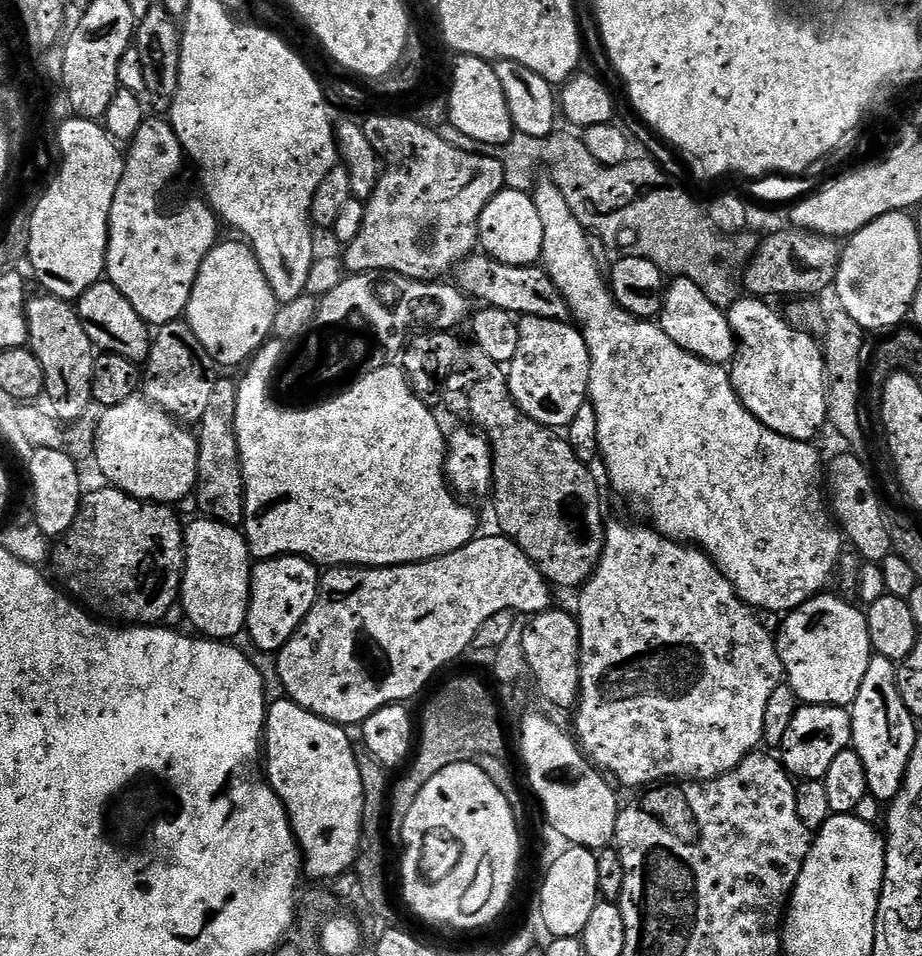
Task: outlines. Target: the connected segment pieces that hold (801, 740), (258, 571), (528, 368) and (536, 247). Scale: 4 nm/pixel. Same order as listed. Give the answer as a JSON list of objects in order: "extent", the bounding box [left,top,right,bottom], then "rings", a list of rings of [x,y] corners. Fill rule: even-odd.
[{"extent":[782,704,852,781],"rings":[[[809,704],[797,707],[794,722],[786,730],[782,745],[782,763],[789,776],[797,781],[823,780],[826,770],[838,754],[849,751],[852,743],[852,714],[847,707],[834,704]]]},{"extent":[246,556,321,654],"rings":[[[278,556],[274,560],[261,560],[253,567],[246,629],[257,647],[264,652],[276,654],[286,646],[286,642],[298,630],[306,614],[310,614],[317,596],[320,595],[321,575],[321,569],[304,556]]]},{"extent":[506,316,590,430],"rings":[[[537,316],[523,317],[518,323],[518,354],[514,354],[511,364],[507,365],[506,375],[512,401],[530,418],[534,418],[534,422],[544,424],[553,430],[567,429],[574,421],[575,414],[589,399],[590,354],[586,350],[584,335],[579,327],[563,320]]]},{"extent":[478,186,544,268],"rings":[[[508,186],[495,196],[486,206],[486,210],[482,210],[478,244],[487,255],[502,264],[526,268],[539,265],[544,255],[542,221],[538,219],[538,210],[531,195]]]}]

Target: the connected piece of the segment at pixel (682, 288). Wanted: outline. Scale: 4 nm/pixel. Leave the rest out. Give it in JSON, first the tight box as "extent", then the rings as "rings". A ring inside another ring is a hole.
{"extent":[658,276,736,366],"rings":[[[685,276],[675,277],[667,285],[658,323],[671,340],[682,346],[682,350],[706,362],[728,366],[736,355],[736,335],[732,332],[727,311],[710,302],[699,286]]]}

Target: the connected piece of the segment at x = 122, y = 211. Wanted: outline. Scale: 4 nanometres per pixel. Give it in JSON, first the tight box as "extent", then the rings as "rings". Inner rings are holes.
{"extent":[106,118,222,326],"rings":[[[152,118],[144,119],[138,132],[134,134],[130,141],[130,147],[132,149],[127,149],[122,182],[118,182],[118,190],[114,194],[114,202],[110,206],[110,222],[108,223],[108,267],[106,269],[107,279],[124,295],[126,302],[130,302],[130,306],[134,306],[134,310],[138,310],[138,314],[143,318],[144,323],[149,326],[175,324],[187,313],[192,287],[198,278],[198,270],[202,266],[206,254],[210,254],[210,250],[215,248],[221,239],[220,228],[222,229],[221,221],[218,219],[216,213],[212,211],[212,206],[208,203],[207,199],[180,200],[180,175],[184,172],[184,164],[186,165],[184,147],[176,131],[172,129],[171,123],[164,118],[156,119],[160,120],[152,120]]]}

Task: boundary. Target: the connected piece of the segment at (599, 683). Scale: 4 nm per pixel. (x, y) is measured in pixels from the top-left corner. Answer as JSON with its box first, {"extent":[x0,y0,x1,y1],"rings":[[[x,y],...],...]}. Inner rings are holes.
{"extent":[574,523,785,788],"rings":[[[609,523],[604,529],[602,558],[594,574],[579,589],[580,612],[580,699],[574,709],[575,739],[583,753],[601,773],[617,776],[628,788],[656,786],[661,782],[717,780],[733,770],[761,747],[764,739],[766,706],[770,694],[785,679],[778,640],[762,626],[759,615],[741,600],[734,586],[720,573],[707,551],[661,536],[655,528],[635,528],[632,524]]]}

